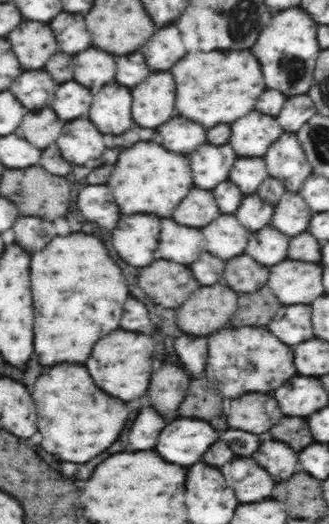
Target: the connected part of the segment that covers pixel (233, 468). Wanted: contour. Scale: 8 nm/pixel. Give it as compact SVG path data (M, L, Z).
M236 459L222 467L226 485L236 491L240 503L266 499L274 489L272 477L254 459Z

